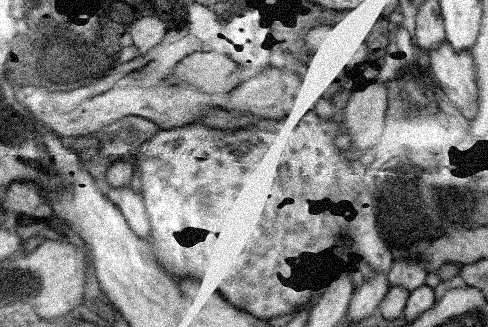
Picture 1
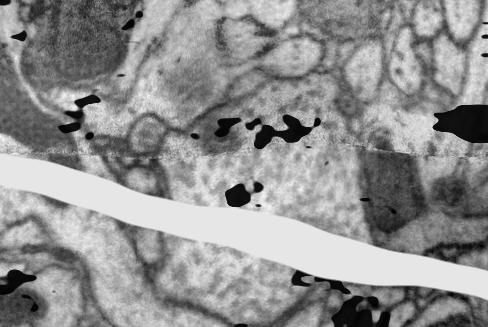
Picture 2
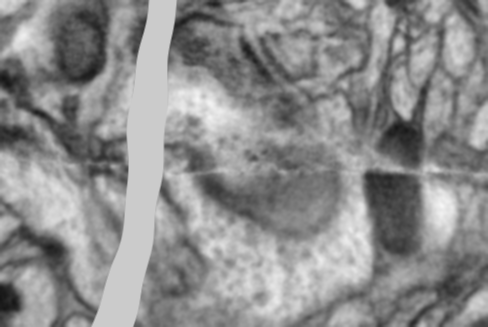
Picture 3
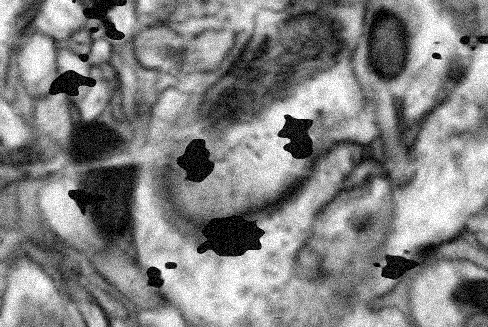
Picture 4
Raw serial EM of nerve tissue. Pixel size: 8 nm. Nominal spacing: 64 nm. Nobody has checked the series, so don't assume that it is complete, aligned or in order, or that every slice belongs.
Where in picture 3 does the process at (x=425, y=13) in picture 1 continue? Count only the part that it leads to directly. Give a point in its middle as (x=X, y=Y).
(x=423, y=58)

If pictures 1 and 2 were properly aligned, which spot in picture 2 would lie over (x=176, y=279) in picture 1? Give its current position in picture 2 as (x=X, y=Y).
(x=169, y=292)

